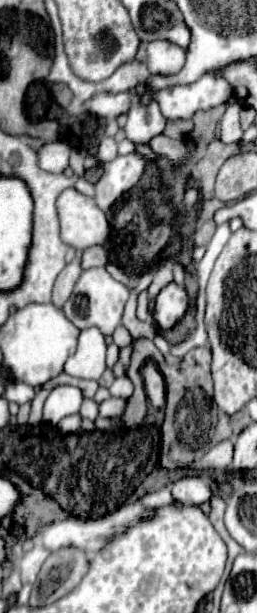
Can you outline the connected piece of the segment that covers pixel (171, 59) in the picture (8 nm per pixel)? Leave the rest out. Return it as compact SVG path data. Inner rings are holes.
M150 41L146 47L146 65L152 75L174 75L186 63L186 51L170 41Z

